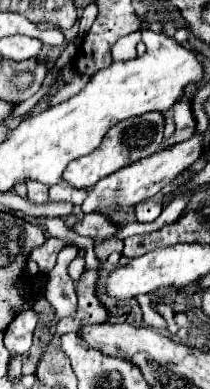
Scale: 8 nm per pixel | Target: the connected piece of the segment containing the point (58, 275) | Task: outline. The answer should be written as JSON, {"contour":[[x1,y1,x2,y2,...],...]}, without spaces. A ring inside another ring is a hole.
{"contour":[[64,247,58,255,56,267,48,273,46,299,56,309,58,317,68,317,76,313,76,285,70,279,66,267,76,257,76,247]]}

